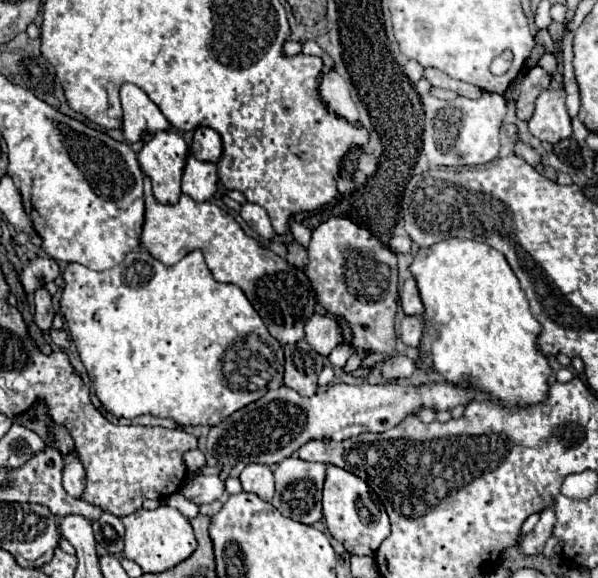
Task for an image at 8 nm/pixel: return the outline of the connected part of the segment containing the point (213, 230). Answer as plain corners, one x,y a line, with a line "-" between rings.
145,176
145,222
141,246
163,264
177,264
187,252
201,250
213,278
217,282
239,286
267,324
273,338
281,344
295,344
303,338
303,326
315,312
315,292
311,282
275,252
249,238
235,218
223,214
219,206
211,202
199,204
187,194
183,194
177,204
159,204
151,192
151,178

